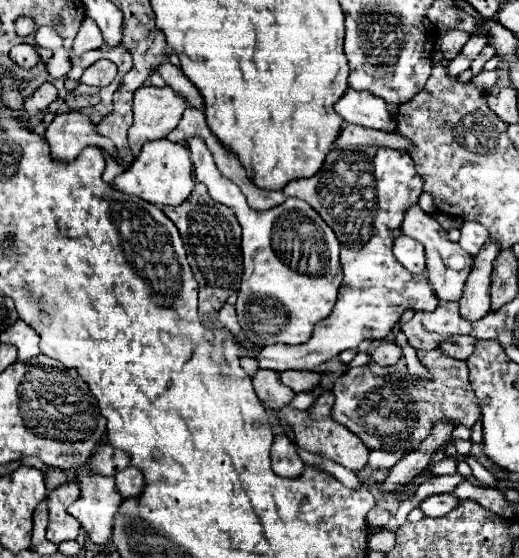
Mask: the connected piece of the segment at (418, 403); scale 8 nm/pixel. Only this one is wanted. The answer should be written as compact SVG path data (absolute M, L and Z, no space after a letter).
M441 350L417 352L417 356L431 374L431 380L421 380L419 384L413 384L413 378L399 378L393 382L375 376L369 366L349 368L333 386L335 404L331 408L331 418L357 434L369 450L385 452L415 450L441 418L453 418L455 422L459 422L459 418L471 418L471 424L477 422L481 408L467 380L467 364L445 356Z

